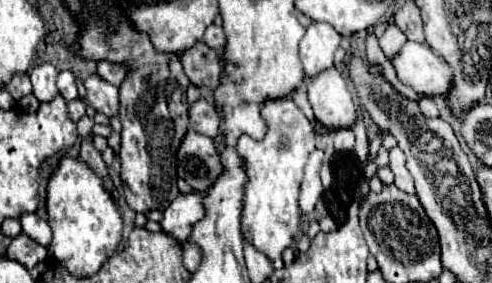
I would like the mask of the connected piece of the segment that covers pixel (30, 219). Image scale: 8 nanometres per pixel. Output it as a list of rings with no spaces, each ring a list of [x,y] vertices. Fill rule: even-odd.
[[[23,214],[19,218],[19,224],[21,224],[21,230],[29,238],[39,242],[41,246],[49,246],[49,242],[51,242],[51,228],[49,228],[49,224],[43,218],[39,218],[37,214]]]

